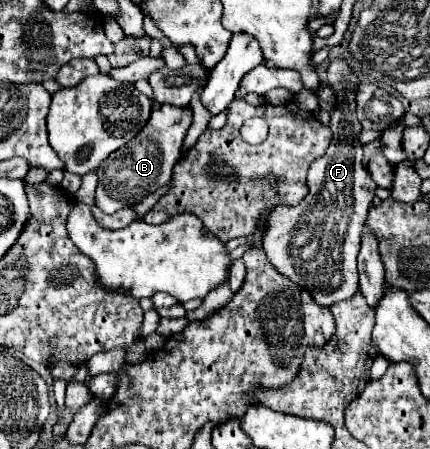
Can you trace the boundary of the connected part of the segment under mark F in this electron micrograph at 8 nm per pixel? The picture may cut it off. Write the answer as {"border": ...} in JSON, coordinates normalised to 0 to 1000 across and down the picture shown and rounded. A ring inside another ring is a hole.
{"border":[[[777,131],[763,145],[763,185],[777,203],[777,212],[791,216],[791,229],[781,234],[781,243],[772,247],[772,296],[777,310],[758,336],[753,350],[735,354],[721,367],[716,381],[716,434],[688,457],[688,461],[660,461],[647,457],[628,488],[623,488],[623,506],[614,514],[614,559],[623,568],[623,581],[670,621],[679,621],[684,630],[693,630],[702,644],[712,644],[735,675],[767,684],[772,675],[786,675],[795,666],[819,661],[833,648],[833,599],[828,599],[828,568],[837,559],[837,514],[847,510],[847,492],[851,492],[851,474],[860,465],[860,452],[870,443],[870,421],[874,408],[865,403],[847,354],[842,354],[842,318],[833,310],[842,278],[828,265],[828,247],[823,247],[823,203],[833,194],[833,171],[819,163],[819,154],[809,149],[809,140],[800,131]]]}

